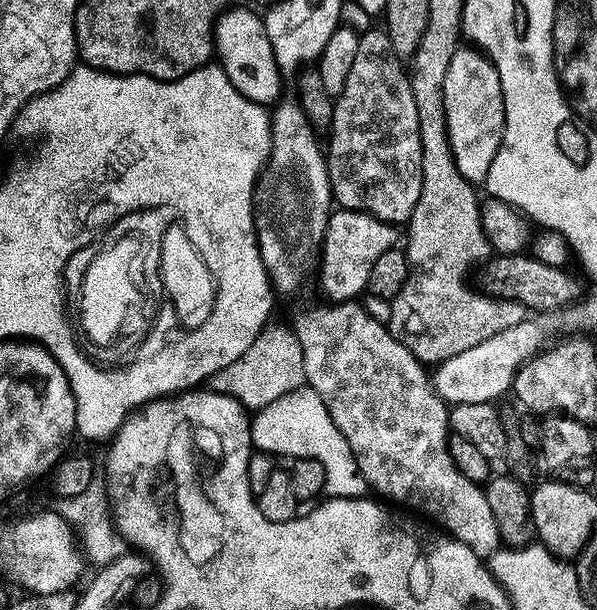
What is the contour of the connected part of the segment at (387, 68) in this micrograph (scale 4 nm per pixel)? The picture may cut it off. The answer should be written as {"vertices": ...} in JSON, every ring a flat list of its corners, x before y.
{"vertices":[[386,30,364,32,360,36,356,62,349,71,345,87,336,98,329,140,331,147,327,149,327,158,334,202,342,210,368,213,396,227,408,224,420,202,421,187,424,186,424,148,421,147,420,116,410,74,404,60,394,51]]}

